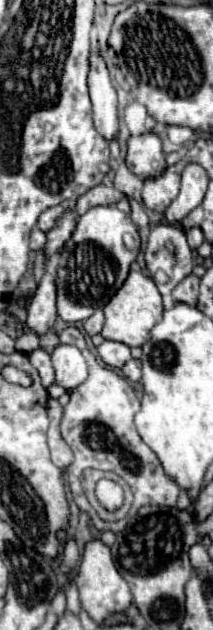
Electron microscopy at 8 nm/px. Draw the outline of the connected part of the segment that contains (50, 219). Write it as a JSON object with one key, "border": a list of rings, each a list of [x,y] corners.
{"border":[[[58,204],[58,206],[52,206],[52,208],[48,208],[46,212],[42,212],[40,218],[38,218],[38,228],[40,228],[42,232],[50,232],[52,226],[56,224],[56,220],[62,216],[64,210],[66,210],[66,204]]]}

